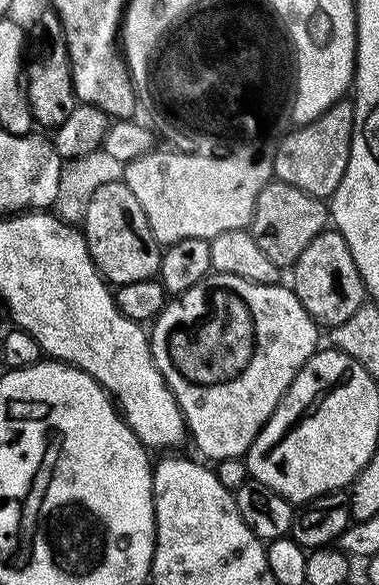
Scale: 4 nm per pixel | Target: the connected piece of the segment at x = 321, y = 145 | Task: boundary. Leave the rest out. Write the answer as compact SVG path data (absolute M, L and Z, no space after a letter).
M344 98L315 117L315 121L293 127L277 143L277 152L273 157L273 179L278 183L295 185L295 189L303 189L303 193L316 199L328 201L332 199L335 189L339 189L339 181L343 181L343 173L351 157L352 140L353 104Z

